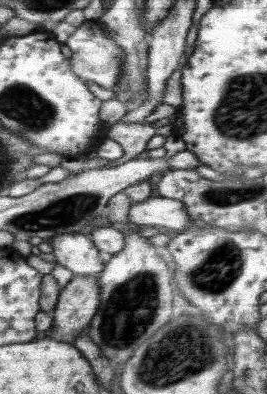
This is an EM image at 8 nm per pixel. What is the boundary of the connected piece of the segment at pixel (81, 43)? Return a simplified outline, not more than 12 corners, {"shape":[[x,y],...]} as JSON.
{"shape":[[85,20],[68,37],[70,70],[111,91],[124,49]]}

